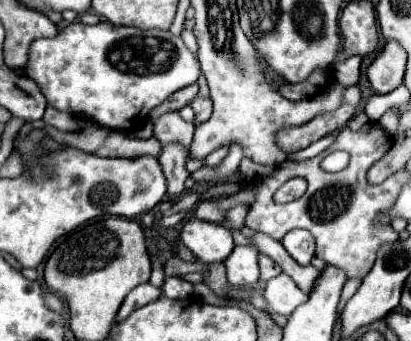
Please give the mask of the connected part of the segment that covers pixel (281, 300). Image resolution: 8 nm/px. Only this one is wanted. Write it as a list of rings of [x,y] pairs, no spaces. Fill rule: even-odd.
[[[285,273],[267,281],[263,297],[267,299],[269,309],[273,313],[279,313],[279,315],[285,315],[285,317],[289,317],[293,313],[293,309],[297,305],[301,305],[301,301],[307,301],[307,293],[303,293],[295,285],[295,281]]]

